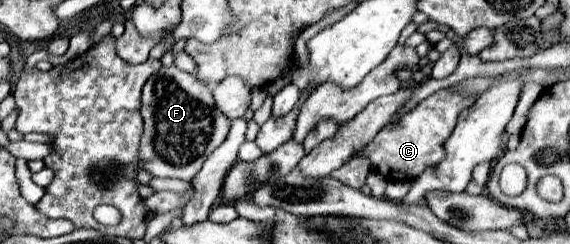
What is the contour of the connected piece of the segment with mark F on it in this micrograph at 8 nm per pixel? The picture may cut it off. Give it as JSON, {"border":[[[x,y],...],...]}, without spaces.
{"border":[[[161,66],[143,86],[141,92],[141,116],[145,122],[145,132],[141,136],[141,168],[157,178],[181,178],[191,180],[207,160],[207,156],[223,144],[225,140],[225,114],[217,108],[211,88],[197,80],[195,74],[183,72],[177,66]]]}

